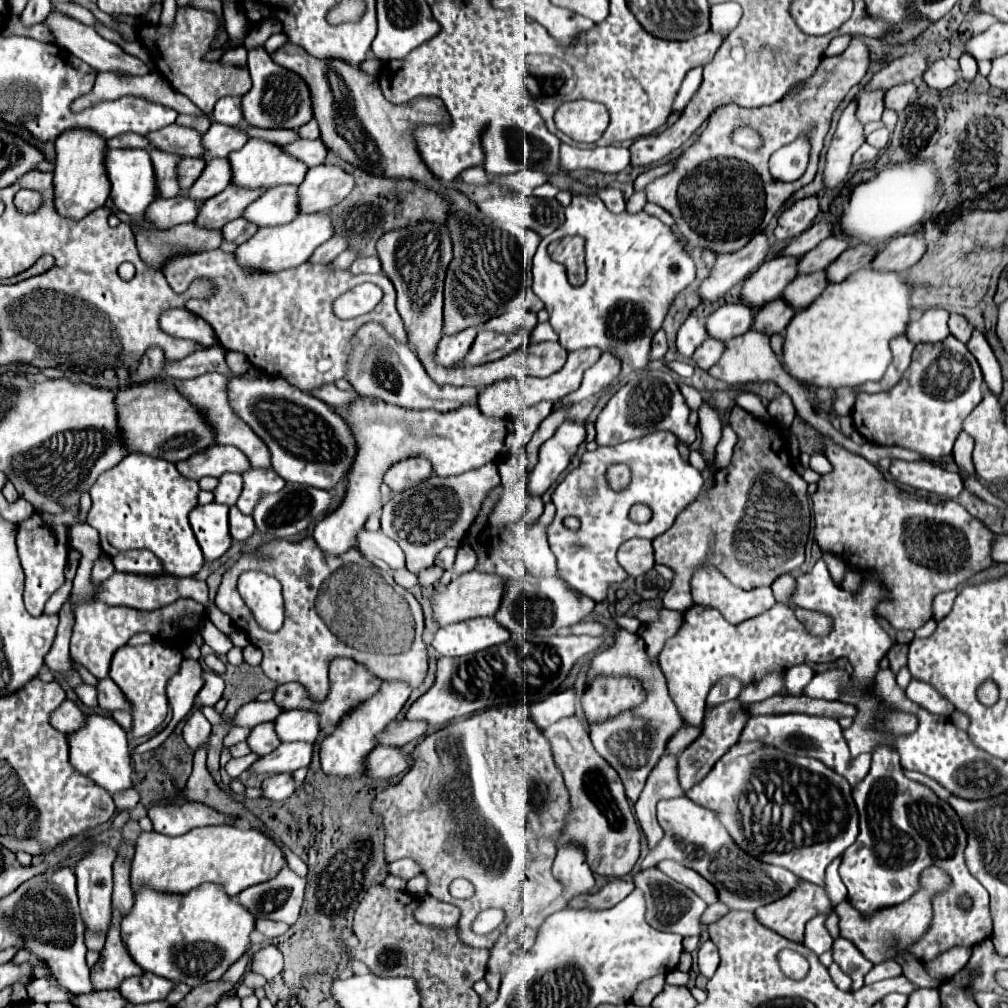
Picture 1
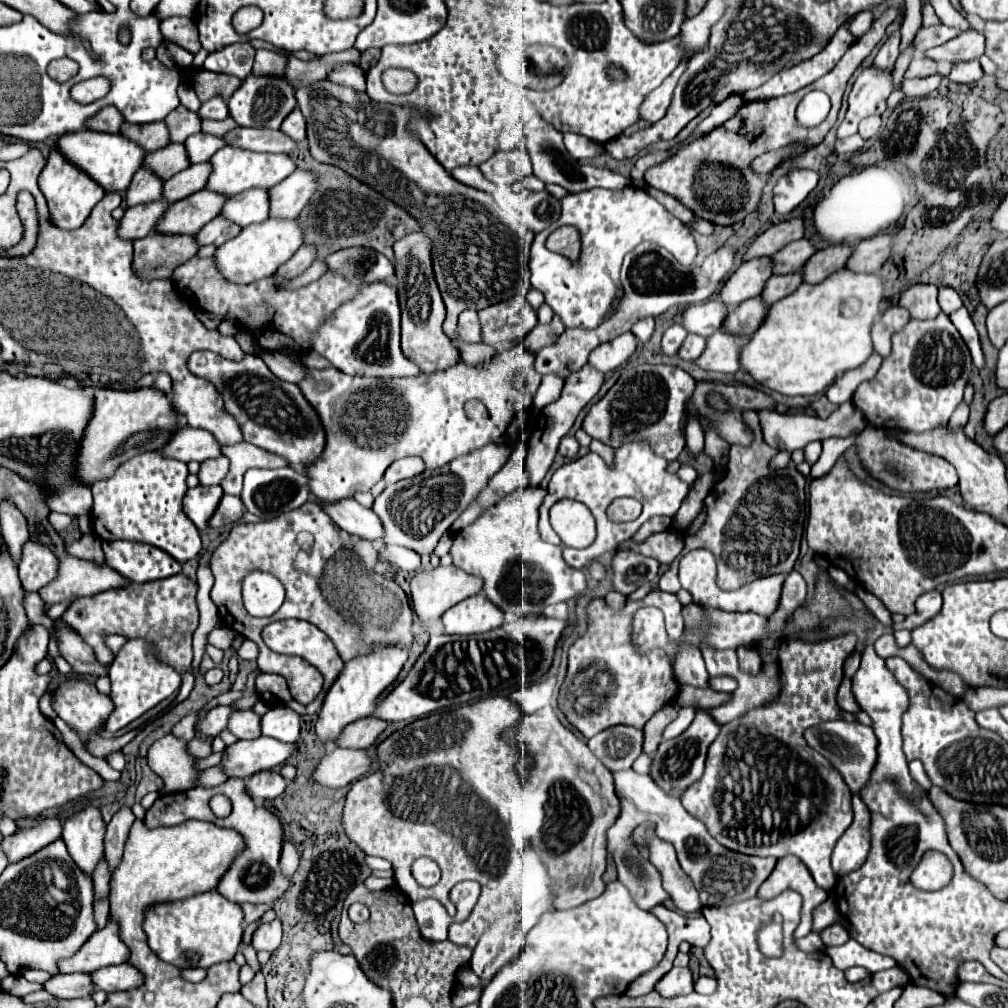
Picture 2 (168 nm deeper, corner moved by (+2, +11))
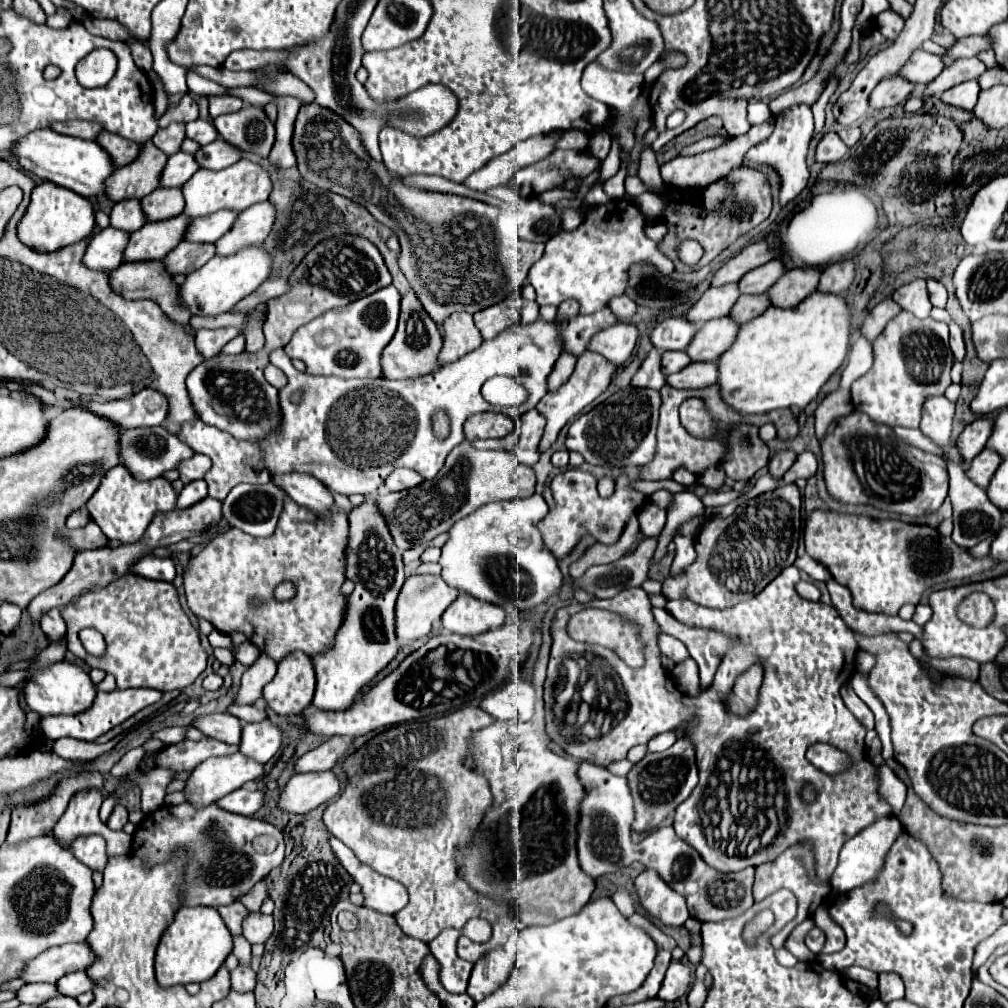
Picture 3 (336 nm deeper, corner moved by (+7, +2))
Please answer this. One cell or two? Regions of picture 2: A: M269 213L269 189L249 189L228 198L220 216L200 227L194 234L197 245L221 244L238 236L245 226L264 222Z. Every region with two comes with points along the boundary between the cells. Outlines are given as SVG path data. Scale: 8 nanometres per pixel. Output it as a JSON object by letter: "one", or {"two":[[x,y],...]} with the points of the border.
{"A":{"two":[[220,216],[232,221],[241,229]]}}

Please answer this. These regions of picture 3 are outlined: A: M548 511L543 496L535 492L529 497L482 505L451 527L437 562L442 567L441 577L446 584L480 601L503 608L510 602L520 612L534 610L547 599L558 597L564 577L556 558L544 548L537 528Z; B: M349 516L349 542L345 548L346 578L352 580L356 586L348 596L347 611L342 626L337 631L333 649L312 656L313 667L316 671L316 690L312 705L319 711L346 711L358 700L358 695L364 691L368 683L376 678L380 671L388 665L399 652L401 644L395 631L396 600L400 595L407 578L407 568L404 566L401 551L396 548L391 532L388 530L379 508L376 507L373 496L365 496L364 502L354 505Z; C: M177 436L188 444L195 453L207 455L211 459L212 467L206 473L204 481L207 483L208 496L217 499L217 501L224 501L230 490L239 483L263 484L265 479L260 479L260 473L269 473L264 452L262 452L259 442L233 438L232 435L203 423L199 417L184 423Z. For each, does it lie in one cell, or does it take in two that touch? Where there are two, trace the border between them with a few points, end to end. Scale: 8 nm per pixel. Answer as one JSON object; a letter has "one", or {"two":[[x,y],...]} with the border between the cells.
{"A":"one","B":"one","C":"one"}

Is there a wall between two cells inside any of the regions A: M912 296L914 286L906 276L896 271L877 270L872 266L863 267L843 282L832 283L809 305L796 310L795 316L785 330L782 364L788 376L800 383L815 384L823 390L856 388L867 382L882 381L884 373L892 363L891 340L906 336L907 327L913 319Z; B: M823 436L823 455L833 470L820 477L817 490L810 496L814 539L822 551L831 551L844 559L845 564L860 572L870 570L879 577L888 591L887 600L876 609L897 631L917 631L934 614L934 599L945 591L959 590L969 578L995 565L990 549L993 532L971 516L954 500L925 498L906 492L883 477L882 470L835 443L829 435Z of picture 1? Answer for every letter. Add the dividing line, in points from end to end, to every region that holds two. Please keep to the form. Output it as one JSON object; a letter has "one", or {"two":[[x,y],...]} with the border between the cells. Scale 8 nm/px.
{"A":"one","B":"one"}

